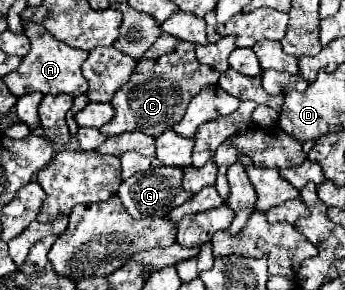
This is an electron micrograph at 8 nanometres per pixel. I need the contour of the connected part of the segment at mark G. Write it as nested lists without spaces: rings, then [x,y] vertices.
[[[160,166],[150,172],[138,172],[132,178],[124,180],[120,184],[118,196],[130,216],[138,218],[164,218],[168,212],[186,200],[190,200],[190,192],[184,192],[182,188],[182,168],[170,168],[170,166]]]

